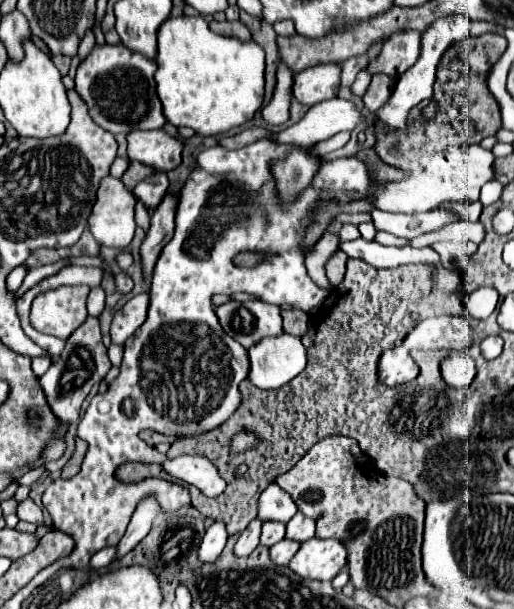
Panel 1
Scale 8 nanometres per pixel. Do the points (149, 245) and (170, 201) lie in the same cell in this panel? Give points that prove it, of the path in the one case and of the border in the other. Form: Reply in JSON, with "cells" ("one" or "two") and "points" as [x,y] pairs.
{"cells":"one","points":[[157,220]]}

